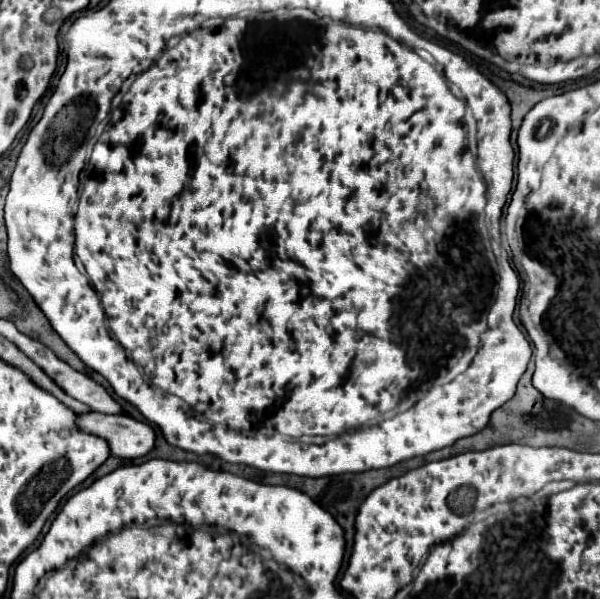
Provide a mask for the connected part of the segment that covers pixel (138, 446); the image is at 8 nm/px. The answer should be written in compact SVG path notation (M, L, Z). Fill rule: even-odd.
M86 412L86 414L78 414L76 416L76 426L78 430L86 432L86 434L94 434L98 438L104 438L110 446L112 456L116 458L140 458L146 456L152 448L154 448L154 440L156 434L152 430L150 424L146 422L138 422L126 414L100 414L100 412Z

